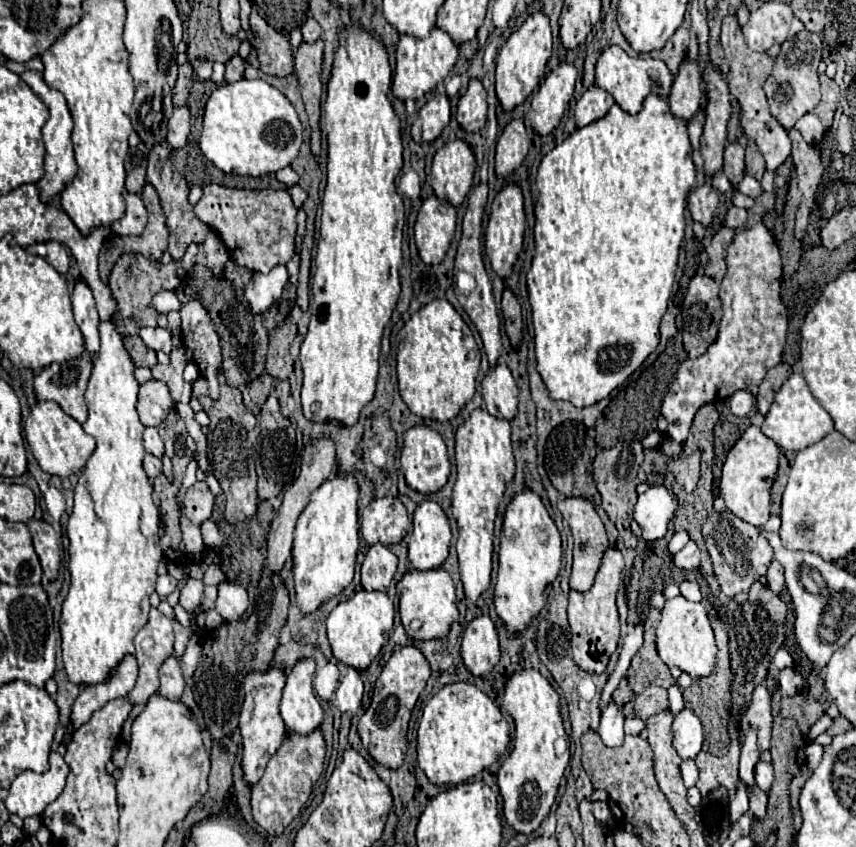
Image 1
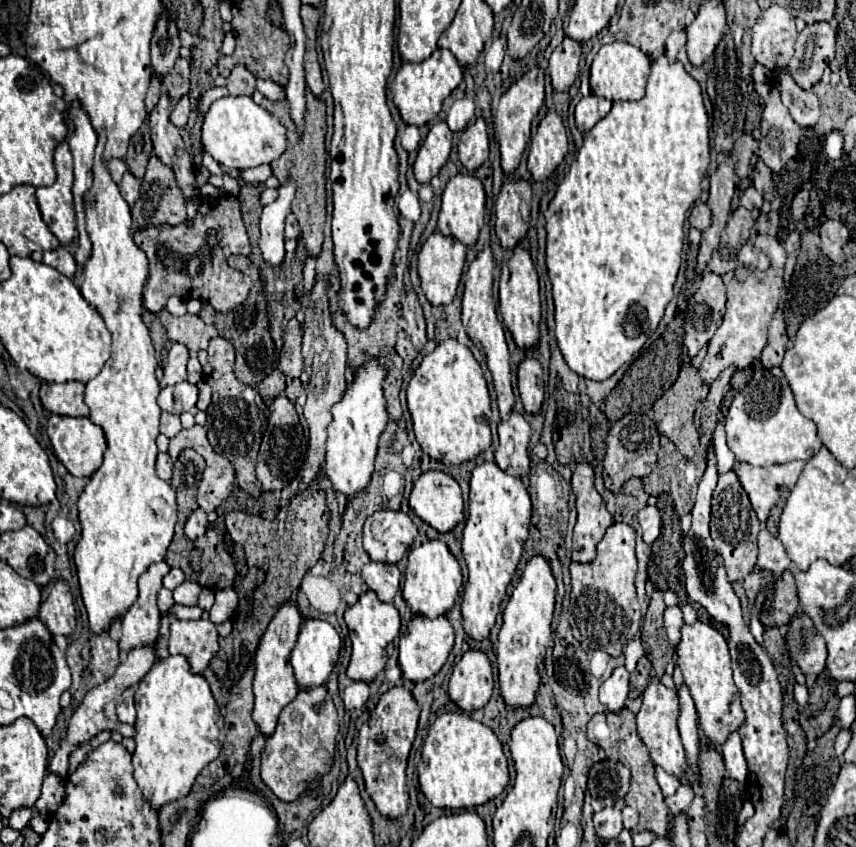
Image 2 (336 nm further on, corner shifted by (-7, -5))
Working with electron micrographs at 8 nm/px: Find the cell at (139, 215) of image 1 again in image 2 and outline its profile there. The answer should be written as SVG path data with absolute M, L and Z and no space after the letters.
M126 171L120 181L120 193L128 201L128 205L134 205L134 201L140 197L140 181L130 171Z

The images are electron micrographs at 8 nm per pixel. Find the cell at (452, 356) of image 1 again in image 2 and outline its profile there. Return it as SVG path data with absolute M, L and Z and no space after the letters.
M448 339L424 357L406 389L408 409L414 421L416 441L432 459L460 465L476 459L492 445L490 433L490 395L486 379L470 349Z

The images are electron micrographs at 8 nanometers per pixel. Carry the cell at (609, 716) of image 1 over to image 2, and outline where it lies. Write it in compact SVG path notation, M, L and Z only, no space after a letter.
M616 667L600 685L600 703L604 703L608 711L620 711L624 707L624 699L628 697L628 677L630 673L626 667Z

